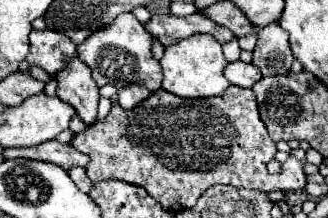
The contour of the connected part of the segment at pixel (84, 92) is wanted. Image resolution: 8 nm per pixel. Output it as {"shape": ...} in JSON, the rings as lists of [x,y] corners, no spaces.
{"shape":[[[74,57],[68,61],[68,67],[56,75],[56,79],[58,79],[58,97],[70,103],[86,125],[94,125],[100,95],[98,85],[90,75],[90,69],[78,57]]]}

